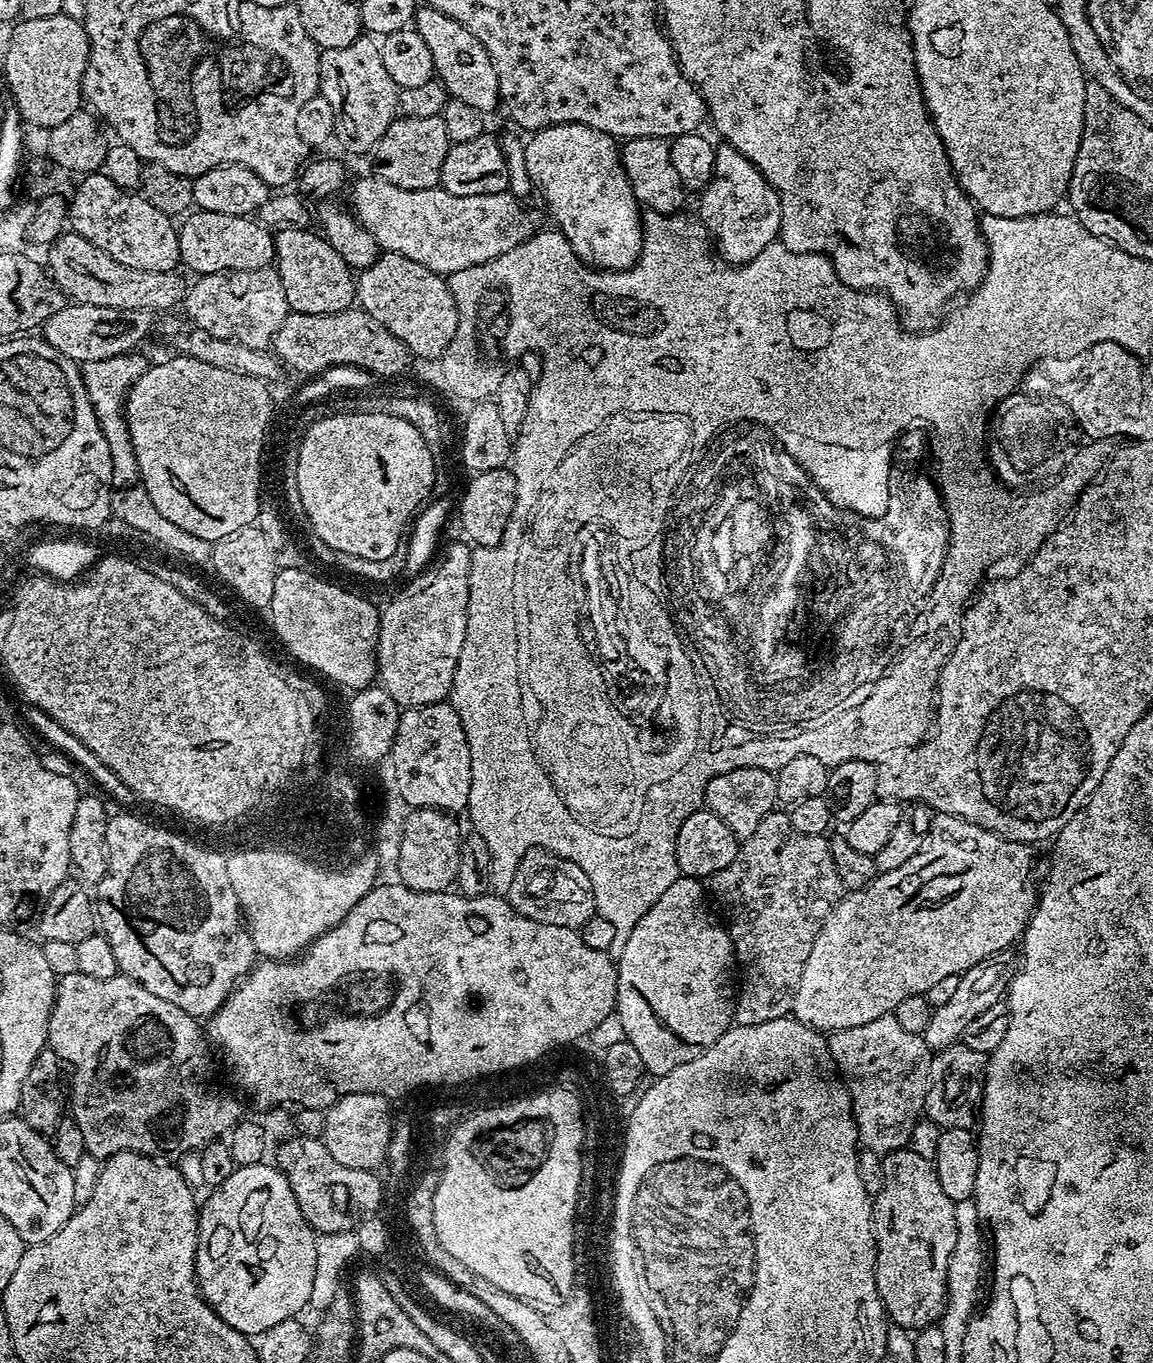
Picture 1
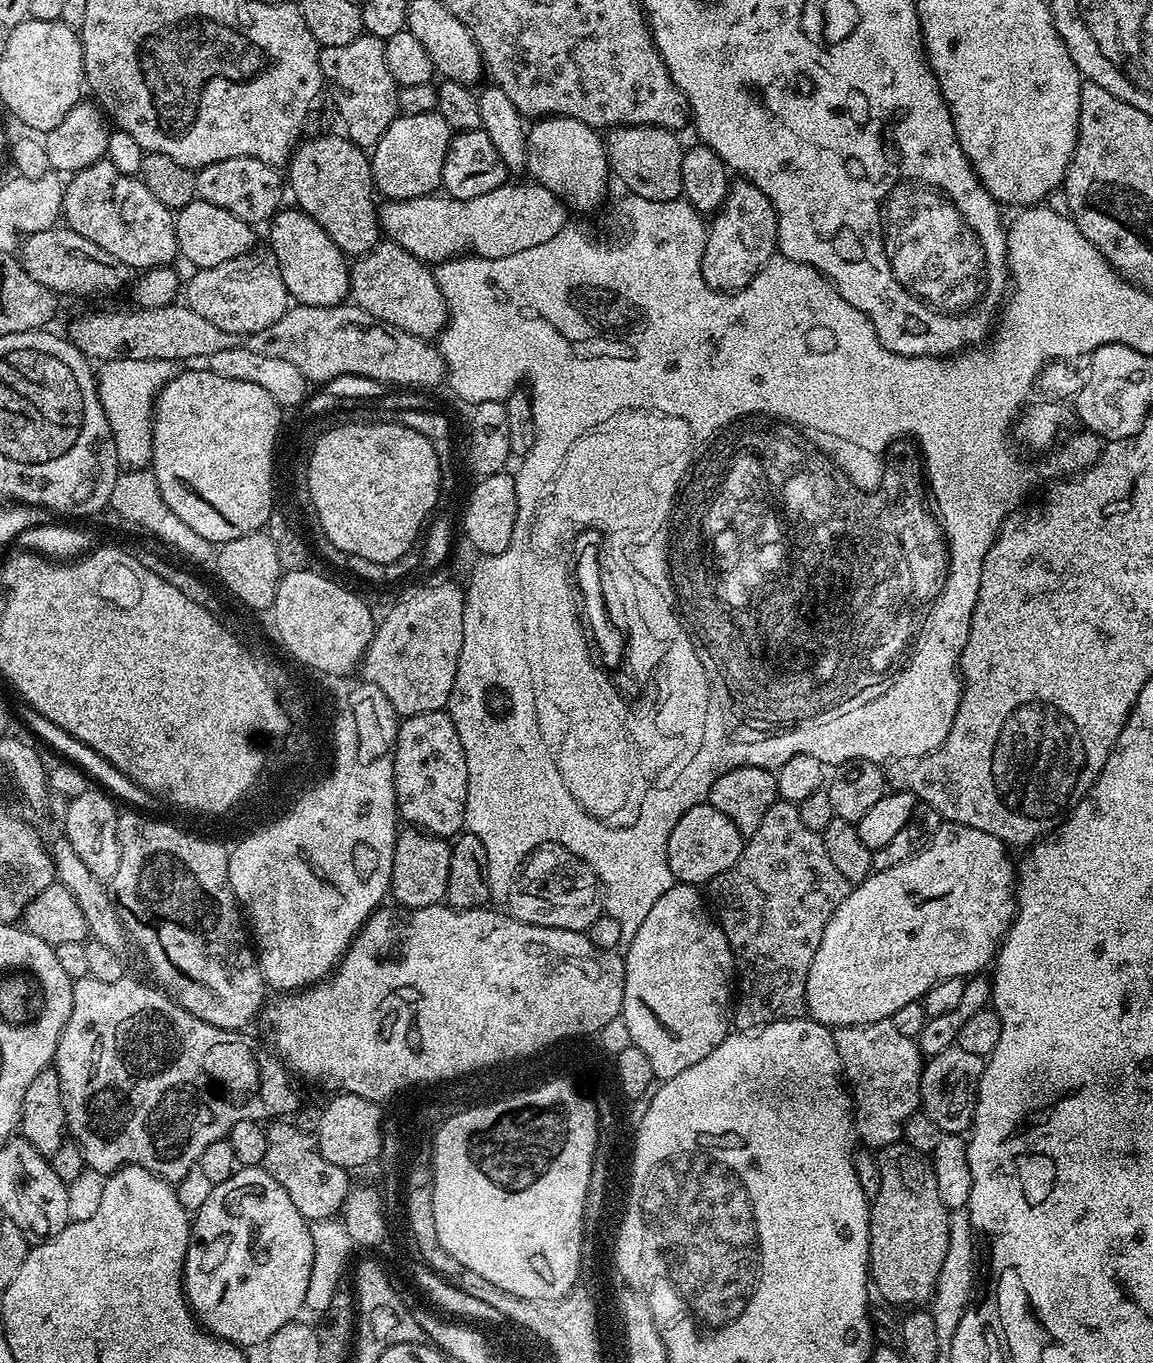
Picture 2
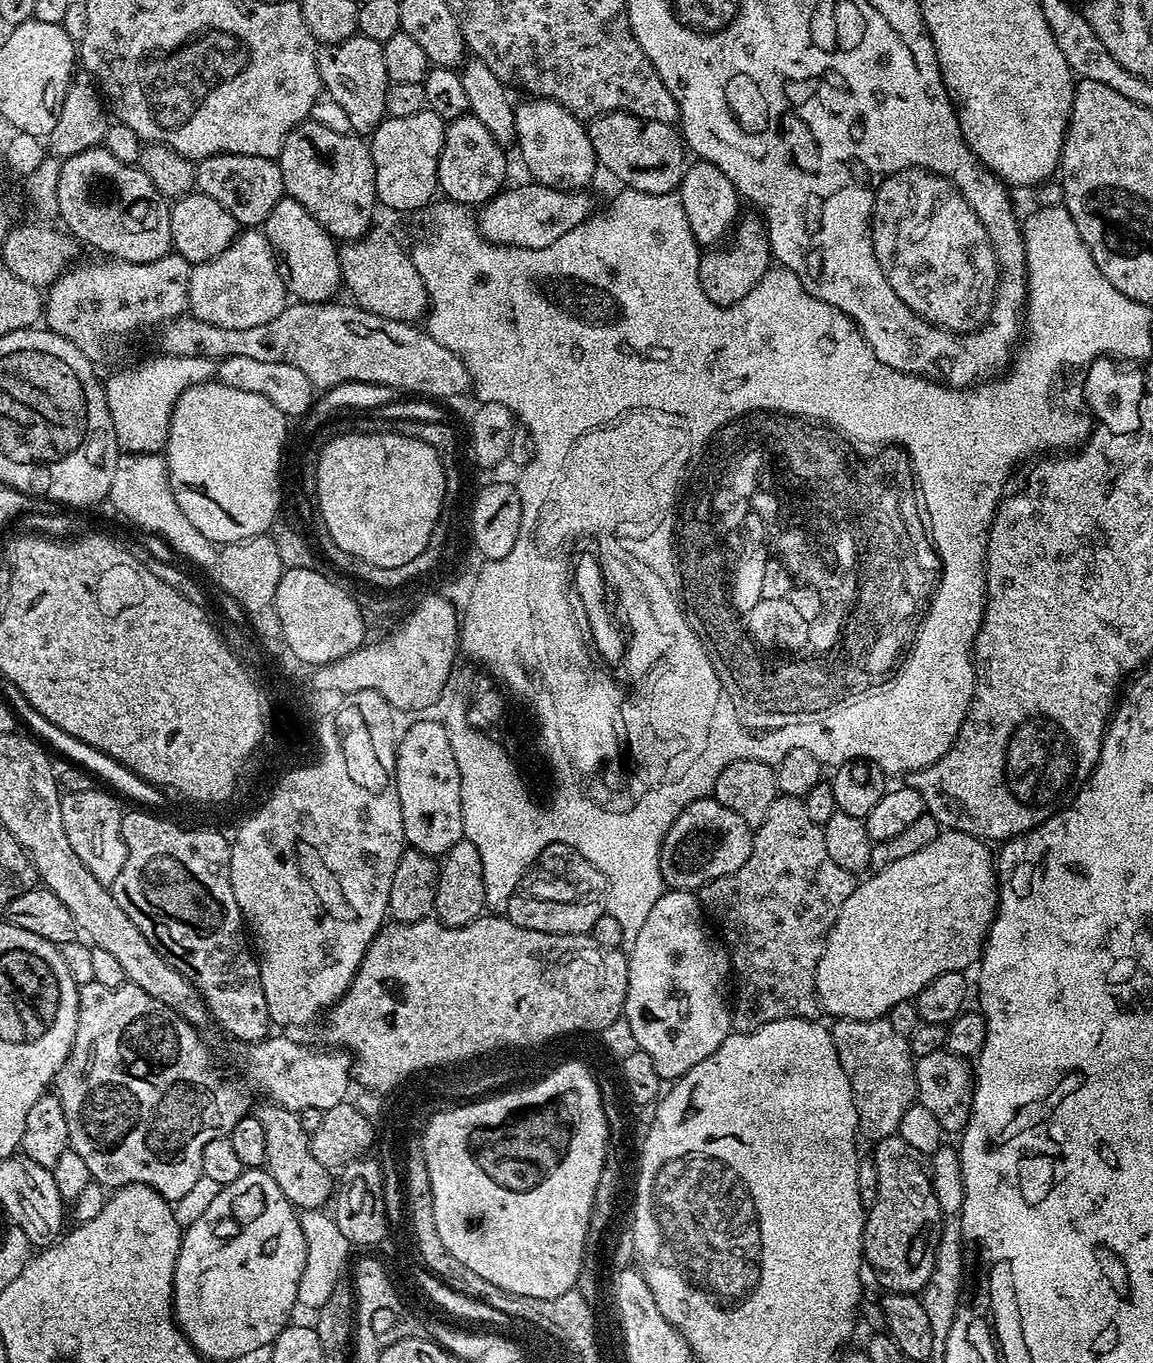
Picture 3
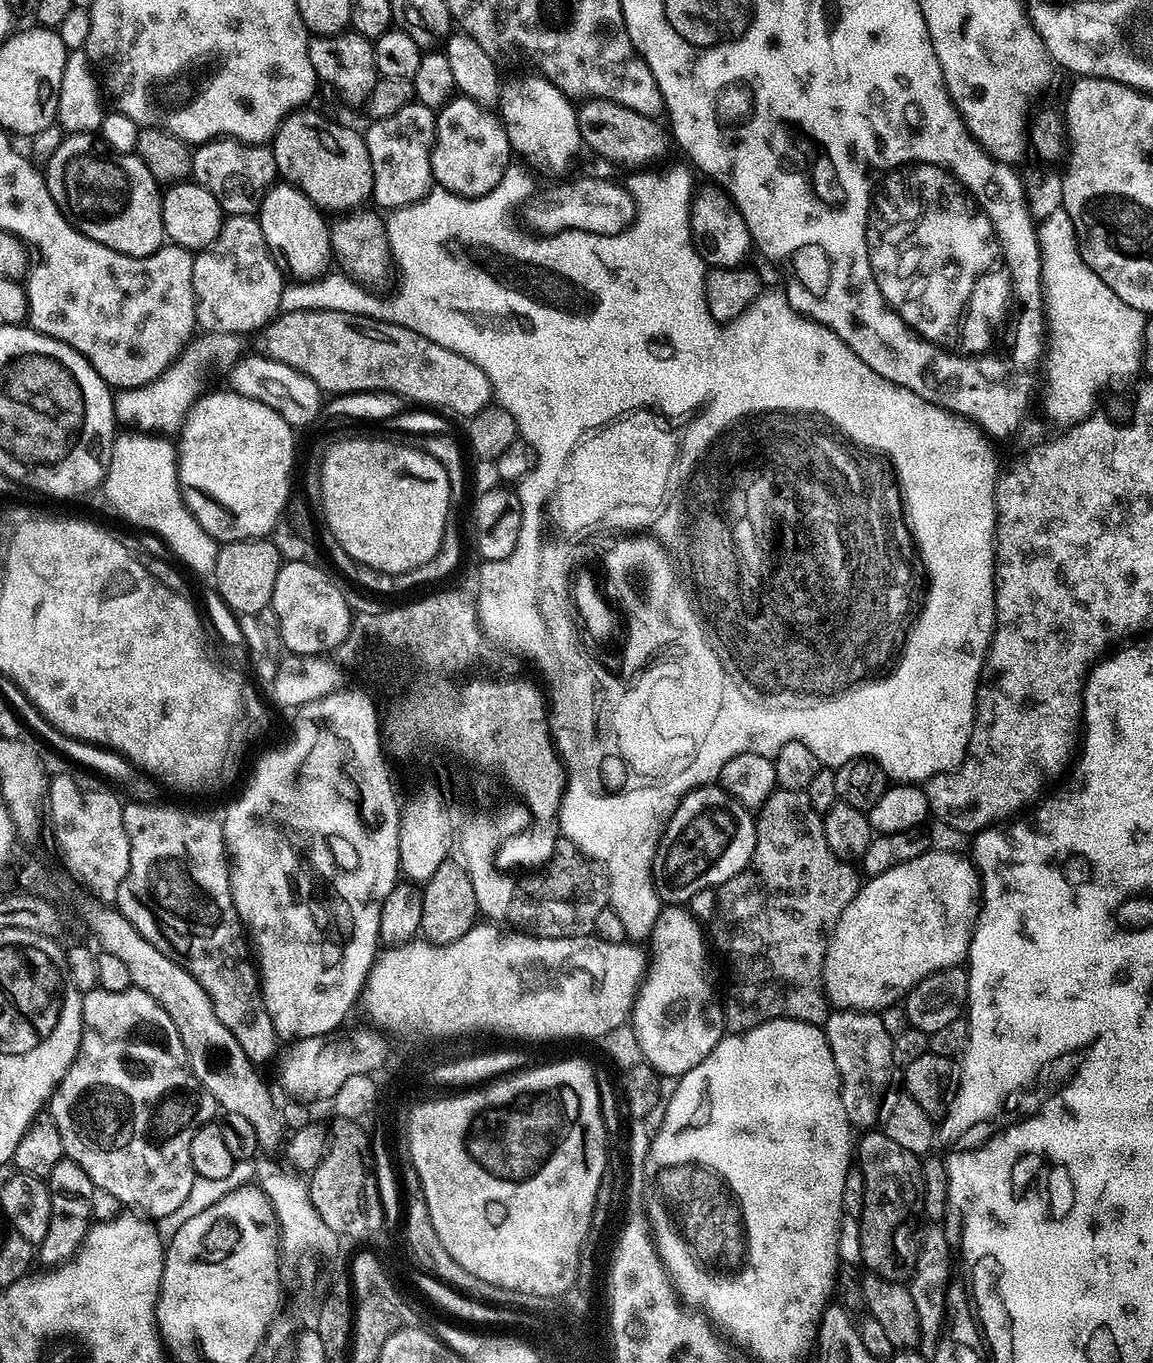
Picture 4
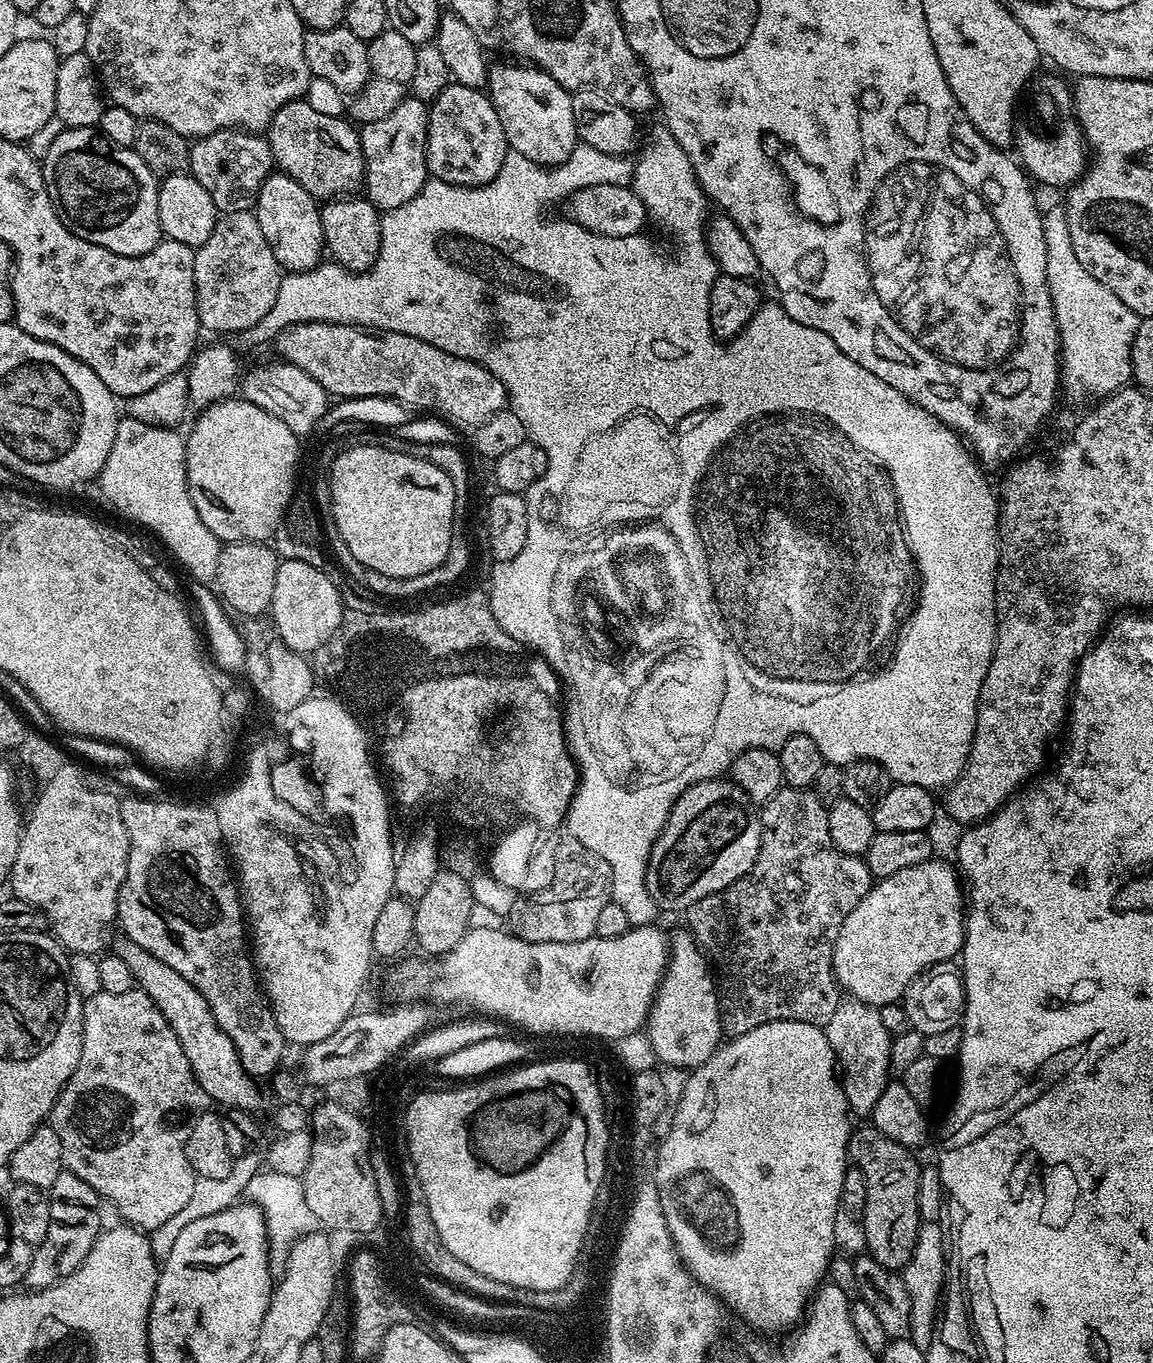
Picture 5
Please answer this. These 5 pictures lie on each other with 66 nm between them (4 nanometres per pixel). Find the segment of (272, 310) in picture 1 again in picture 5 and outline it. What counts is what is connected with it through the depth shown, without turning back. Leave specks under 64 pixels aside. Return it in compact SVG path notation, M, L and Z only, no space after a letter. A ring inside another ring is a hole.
M225 212L205 244L195 249L194 286L201 329L232 332L254 327L274 306L282 269L252 212Z

